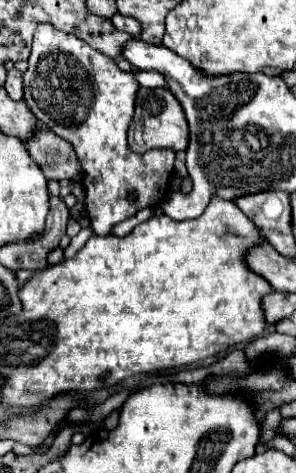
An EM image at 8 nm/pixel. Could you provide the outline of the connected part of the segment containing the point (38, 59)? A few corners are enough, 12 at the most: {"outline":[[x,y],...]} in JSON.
{"outline":[[40,24],[30,112],[76,150],[94,234],[166,198],[172,148],[126,142],[130,72]]}

